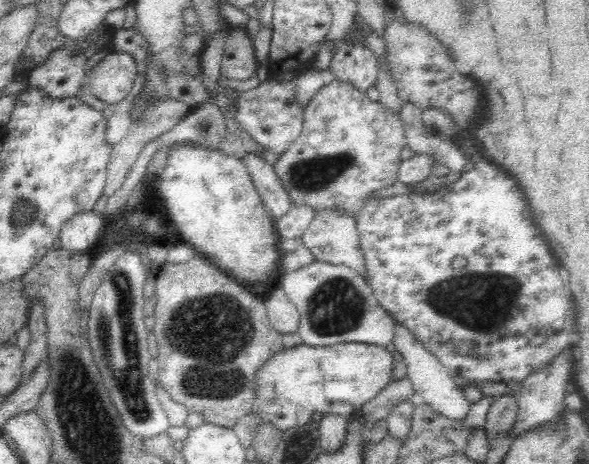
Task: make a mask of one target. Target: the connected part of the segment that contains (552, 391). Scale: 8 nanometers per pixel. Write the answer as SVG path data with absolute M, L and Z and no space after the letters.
M565 349L557 357L551 360L549 365L543 369L529 374L525 381L516 384L516 399L518 400L518 417L515 421L509 436L512 441L525 432L533 431L549 421L558 418L565 408L564 398L566 396L566 385L572 379L573 361L571 361L571 351Z

